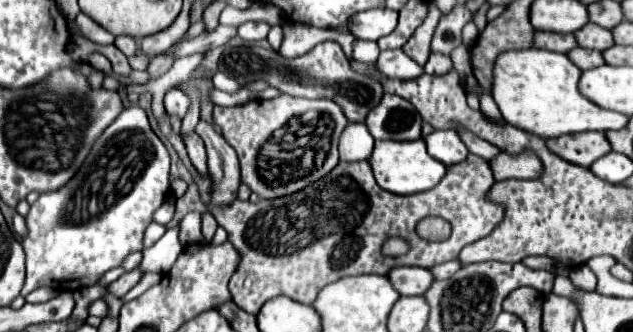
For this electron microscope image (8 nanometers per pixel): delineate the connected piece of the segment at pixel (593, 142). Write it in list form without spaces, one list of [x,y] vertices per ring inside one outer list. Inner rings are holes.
[[[599,131],[561,135],[557,139],[547,139],[545,143],[549,151],[555,153],[557,157],[583,167],[591,167],[593,161],[597,161],[599,157],[611,151],[611,145],[605,139],[605,133],[599,133]]]

